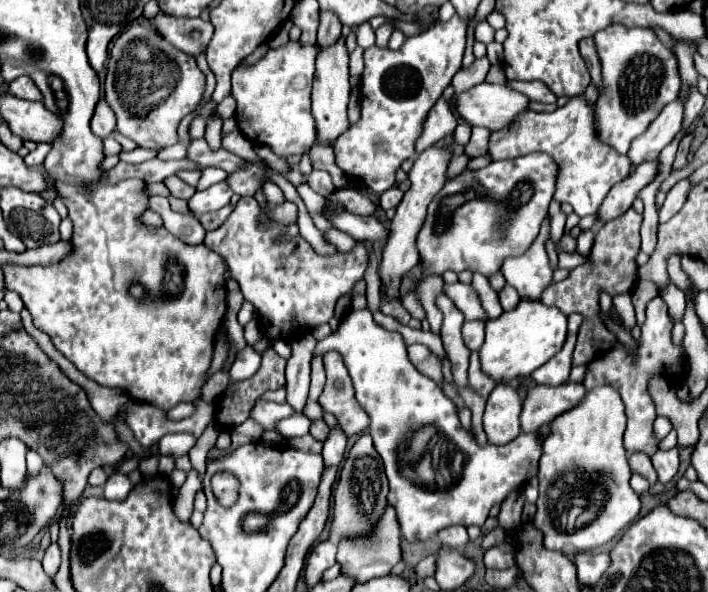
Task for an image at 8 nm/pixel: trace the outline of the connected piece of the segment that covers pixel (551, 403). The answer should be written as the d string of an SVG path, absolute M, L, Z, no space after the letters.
M582 382L530 388L520 414L522 432L536 432L540 426L552 422L558 414L574 408L582 400L584 392Z

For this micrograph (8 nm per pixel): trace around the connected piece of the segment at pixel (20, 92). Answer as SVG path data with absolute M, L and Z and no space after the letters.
M20 76L18 80L10 82L8 90L10 90L10 94L14 94L22 100L42 100L42 94L38 92L36 84L28 76Z

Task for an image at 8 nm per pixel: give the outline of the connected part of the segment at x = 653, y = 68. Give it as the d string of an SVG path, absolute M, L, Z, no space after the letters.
M612 24L594 34L596 52L602 64L602 90L594 106L598 138L616 152L626 154L632 140L642 136L658 112L680 92L678 62L650 28Z

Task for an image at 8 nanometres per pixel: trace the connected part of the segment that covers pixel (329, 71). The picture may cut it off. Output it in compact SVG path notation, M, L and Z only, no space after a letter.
M340 36L338 44L330 44L330 48L318 48L316 60L316 74L314 74L314 88L312 88L312 116L318 128L318 140L332 144L340 132L344 132L350 122L346 118L346 106L350 98L350 84L348 84L348 48L346 40Z

